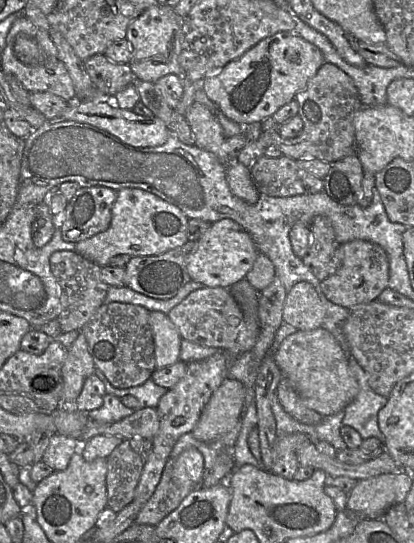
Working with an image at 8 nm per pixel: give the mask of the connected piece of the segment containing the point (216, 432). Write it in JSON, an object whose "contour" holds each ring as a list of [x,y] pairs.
{"contour":[[[226,378],[213,392],[192,430],[197,440],[212,442],[228,433],[236,424],[245,399],[243,384]]]}

